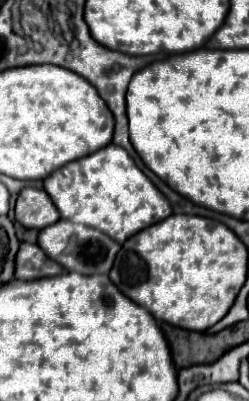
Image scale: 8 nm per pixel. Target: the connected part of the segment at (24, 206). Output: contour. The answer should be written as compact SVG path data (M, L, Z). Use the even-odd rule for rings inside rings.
M24 188L16 200L16 220L24 228L42 230L58 222L60 214L44 190Z

